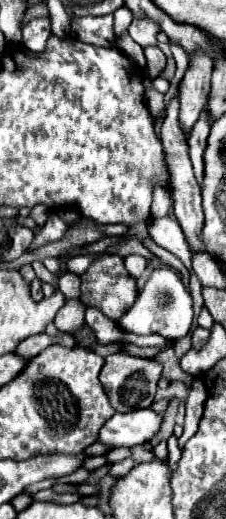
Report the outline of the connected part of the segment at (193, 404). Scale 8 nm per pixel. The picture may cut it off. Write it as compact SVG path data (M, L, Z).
M195 376L193 384L191 384L191 392L189 392L187 402L185 402L185 408L187 408L187 412L185 412L185 430L179 436L179 448L183 448L185 442L197 432L199 420L203 416L205 400L207 400L207 388L203 384L203 378L201 376Z

